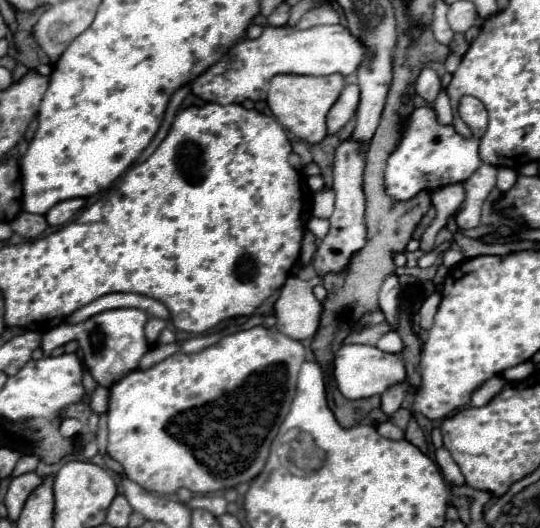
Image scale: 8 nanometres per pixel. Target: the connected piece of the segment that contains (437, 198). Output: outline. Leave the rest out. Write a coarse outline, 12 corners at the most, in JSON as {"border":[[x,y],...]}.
{"border":[[462,183],[431,193],[437,218],[421,234],[429,252],[435,234],[465,199]]}

